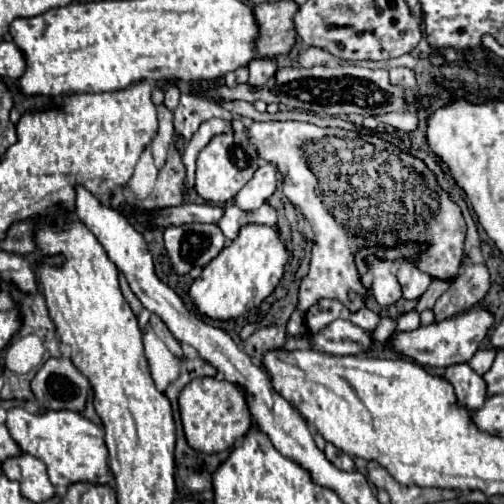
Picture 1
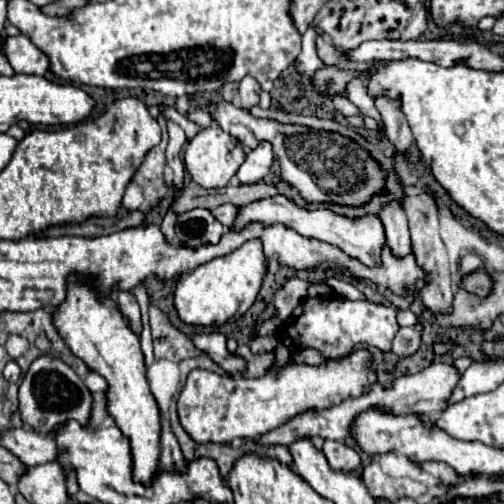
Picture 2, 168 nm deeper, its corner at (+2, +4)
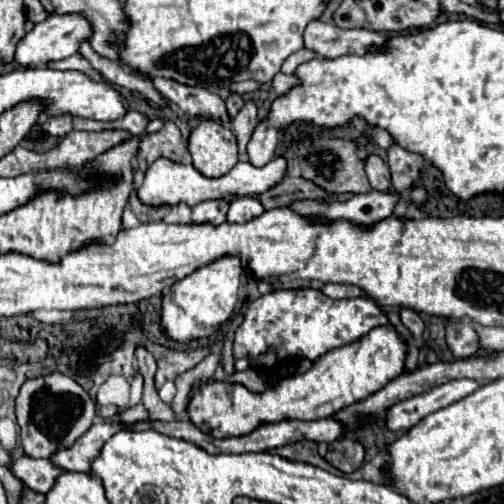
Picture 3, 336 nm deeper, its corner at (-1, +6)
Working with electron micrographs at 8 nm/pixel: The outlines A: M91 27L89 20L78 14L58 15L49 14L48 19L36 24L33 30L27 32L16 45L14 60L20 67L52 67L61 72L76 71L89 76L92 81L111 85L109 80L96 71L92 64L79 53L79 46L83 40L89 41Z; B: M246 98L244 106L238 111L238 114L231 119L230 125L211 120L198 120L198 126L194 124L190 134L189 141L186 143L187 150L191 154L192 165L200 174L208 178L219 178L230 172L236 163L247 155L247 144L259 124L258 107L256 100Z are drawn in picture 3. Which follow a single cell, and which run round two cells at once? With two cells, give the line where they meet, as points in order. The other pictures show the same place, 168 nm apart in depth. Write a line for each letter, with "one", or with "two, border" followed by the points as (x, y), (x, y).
A: two, border (78, 53), (73, 53), (62, 59), (48, 61), (43, 65)
B: two, border (230, 125), (236, 139), (240, 158)

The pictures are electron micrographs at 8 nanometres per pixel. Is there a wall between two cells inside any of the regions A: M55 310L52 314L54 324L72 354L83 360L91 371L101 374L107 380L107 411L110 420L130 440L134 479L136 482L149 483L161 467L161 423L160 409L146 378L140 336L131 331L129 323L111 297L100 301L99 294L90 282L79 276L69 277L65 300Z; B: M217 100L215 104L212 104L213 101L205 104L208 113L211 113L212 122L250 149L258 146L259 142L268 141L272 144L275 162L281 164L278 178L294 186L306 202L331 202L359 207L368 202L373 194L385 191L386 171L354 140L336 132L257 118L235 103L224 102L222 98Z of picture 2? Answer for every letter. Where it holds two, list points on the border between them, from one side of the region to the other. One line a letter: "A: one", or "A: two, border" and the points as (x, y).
A: one
B: one

